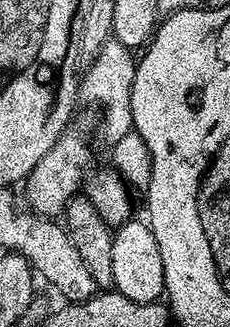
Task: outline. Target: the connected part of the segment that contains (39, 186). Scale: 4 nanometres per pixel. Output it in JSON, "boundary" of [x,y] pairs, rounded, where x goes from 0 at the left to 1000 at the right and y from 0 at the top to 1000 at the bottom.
{"boundary":[[[317,398],[274,404],[226,453],[157,495],[157,508],[104,554],[104,572],[113,572],[117,612],[109,621],[143,645],[161,648],[170,661],[204,667],[248,664],[287,633],[296,615],[339,590],[352,590],[361,575],[370,596],[396,612],[400,630],[430,648],[435,667],[474,691],[543,685],[574,661],[574,648],[565,648],[565,593],[574,587],[548,550],[496,520],[474,520],[474,526],[409,526],[409,465],[391,456],[387,434],[348,407],[317,404]]]}

